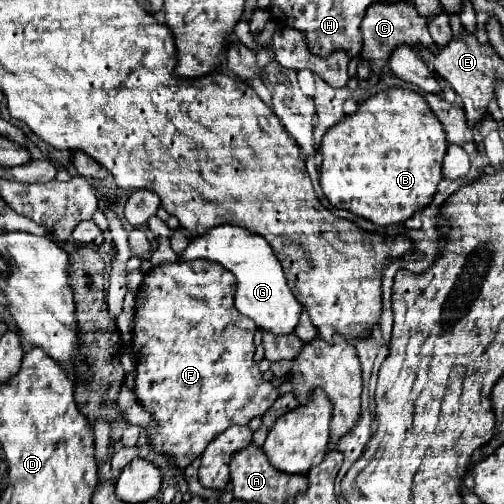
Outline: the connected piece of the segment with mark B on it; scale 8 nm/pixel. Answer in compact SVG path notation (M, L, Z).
M390 88L370 96L358 106L352 116L332 126L322 140L320 152L324 156L320 166L320 184L324 196L334 208L344 208L360 218L366 218L378 226L400 224L414 216L418 210L432 204L438 182L442 180L442 160L448 148L448 140L440 120L428 110L424 98L406 88Z

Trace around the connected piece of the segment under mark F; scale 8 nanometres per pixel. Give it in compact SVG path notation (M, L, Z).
M208 260L172 262L150 268L138 296L132 320L132 352L136 362L136 402L152 414L158 430L146 430L154 452L174 460L178 470L184 470L194 458L202 456L208 442L222 434L232 424L248 424L274 404L280 396L278 388L266 382L254 362L254 332L256 326L238 314L232 306L232 286L236 278L220 264Z

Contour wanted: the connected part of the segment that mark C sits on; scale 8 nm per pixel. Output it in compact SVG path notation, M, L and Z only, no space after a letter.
M376 2L376 6L370 6L364 20L362 20L362 36L364 36L364 50L362 58L370 62L372 72L382 74L388 70L388 58L398 46L428 46L430 50L436 48L432 42L432 36L428 34L428 22L424 22L416 8L410 2L396 2L396 4L386 4L386 2Z

